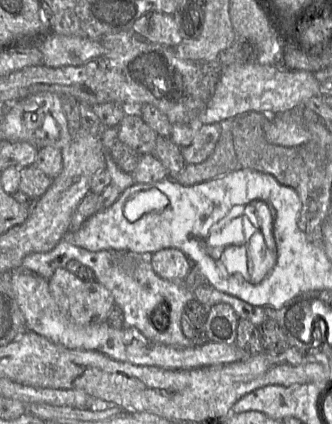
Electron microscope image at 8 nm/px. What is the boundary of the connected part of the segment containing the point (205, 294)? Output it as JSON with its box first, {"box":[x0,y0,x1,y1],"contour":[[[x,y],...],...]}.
{"box":[21,240,268,346],"contour":[[[61,240],[49,252],[27,255],[22,261],[21,269],[31,271],[49,280],[57,269],[66,268],[70,260],[77,260],[90,268],[94,272],[96,280],[112,293],[115,304],[123,313],[126,326],[135,327],[147,339],[166,345],[196,346],[185,337],[181,328],[183,309],[191,300],[197,300],[205,307],[211,307],[217,303],[226,303],[234,309],[239,318],[247,319],[257,327],[260,327],[268,319],[265,308],[251,305],[237,297],[221,292],[210,284],[202,285],[191,292],[184,286],[183,282],[169,281],[160,277],[149,262],[151,254],[136,255],[135,267],[132,270],[125,270],[119,265],[117,256],[117,253],[122,252],[128,251],[90,251]]]}

